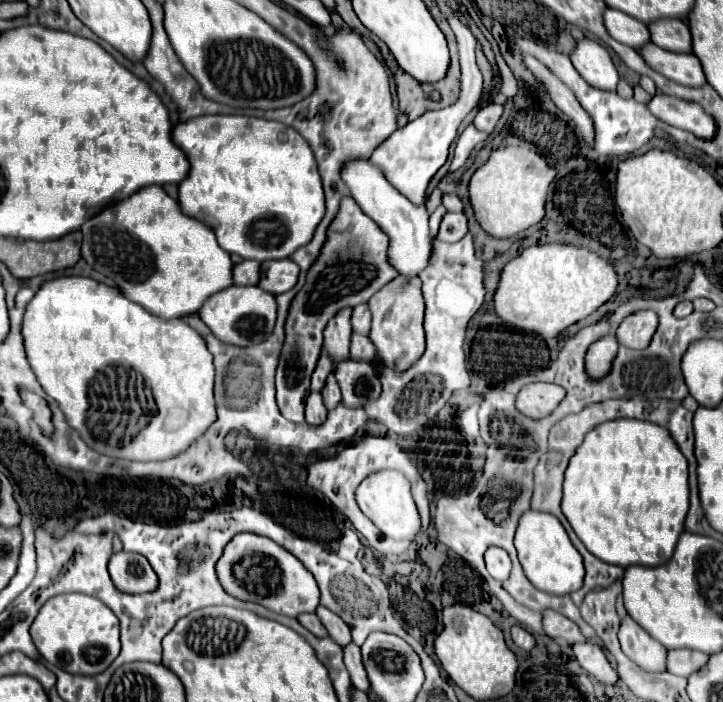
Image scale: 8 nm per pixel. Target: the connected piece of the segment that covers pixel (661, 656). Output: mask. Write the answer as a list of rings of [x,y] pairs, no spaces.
[[[630,616],[622,618],[618,640],[622,652],[640,664],[648,672],[664,672],[666,670],[666,648],[656,642],[638,622]]]

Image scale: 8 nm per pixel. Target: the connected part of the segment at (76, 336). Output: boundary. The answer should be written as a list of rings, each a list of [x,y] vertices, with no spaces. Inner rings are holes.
[[[84,276],[46,280],[26,306],[22,336],[30,368],[40,386],[60,404],[80,438],[100,454],[142,462],[172,458],[216,420],[214,364],[204,338],[180,318],[162,320],[152,316],[142,306],[126,300],[118,288]]]

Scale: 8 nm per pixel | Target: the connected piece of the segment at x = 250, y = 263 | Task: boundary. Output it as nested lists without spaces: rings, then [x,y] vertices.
[[[242,260],[232,270],[232,282],[236,286],[254,286],[260,280],[260,264],[256,260]]]

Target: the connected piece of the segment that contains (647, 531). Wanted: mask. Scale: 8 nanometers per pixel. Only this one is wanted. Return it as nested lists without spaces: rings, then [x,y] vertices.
[[[618,418],[598,424],[572,456],[564,474],[562,512],[584,546],[604,562],[622,568],[630,564],[660,566],[672,558],[688,512],[688,462],[668,430],[644,422]]]

